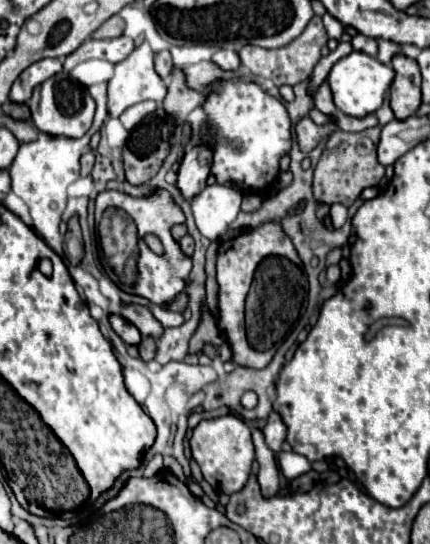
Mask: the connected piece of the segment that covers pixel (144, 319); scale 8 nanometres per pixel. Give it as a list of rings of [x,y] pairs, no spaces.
[[[137,305],[137,307],[123,307],[123,313],[121,313],[129,323],[133,323],[143,337],[153,337],[153,339],[159,339],[163,335],[163,325],[151,315],[151,311],[143,305]]]

